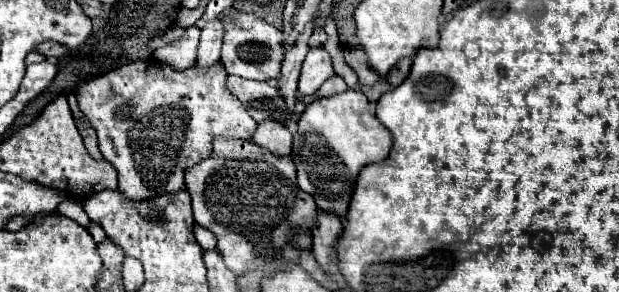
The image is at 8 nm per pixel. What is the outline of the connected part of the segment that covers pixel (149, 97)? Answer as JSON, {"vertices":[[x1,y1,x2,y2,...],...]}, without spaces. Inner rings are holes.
{"vertices":[[134,61,78,85,78,107,96,129,104,159,116,167,118,191,126,199,146,201,156,195,182,191,186,187,184,173,202,159,210,157,214,137,248,141,254,135,256,121,250,119,242,103,230,95,226,75,228,73,220,63,210,67,210,71,198,71,194,65,180,73,162,61]]}

